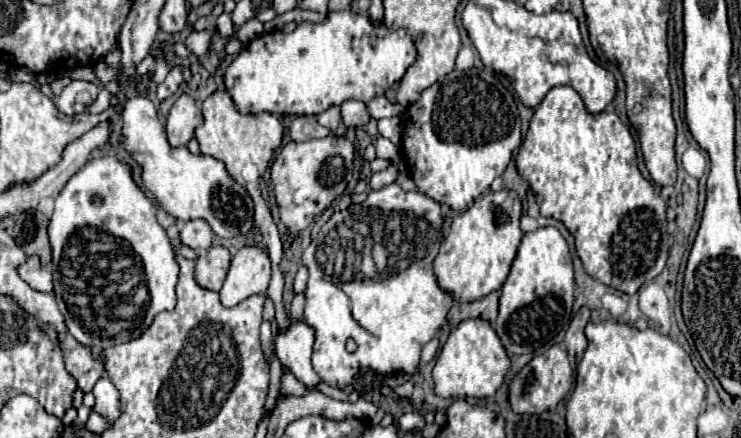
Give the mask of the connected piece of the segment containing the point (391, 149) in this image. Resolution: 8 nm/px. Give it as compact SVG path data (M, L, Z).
M379 136L375 141L377 158L385 158L385 160L393 160L399 154L399 148L382 136Z

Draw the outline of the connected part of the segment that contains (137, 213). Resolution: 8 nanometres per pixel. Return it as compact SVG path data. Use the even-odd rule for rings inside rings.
M93 156L81 170L77 170L69 178L65 188L55 198L53 216L49 220L49 240L51 240L51 248L53 248L53 284L55 284L53 292L57 294L57 290L61 290L61 298L67 306L65 324L67 324L69 332L81 344L105 348L105 346L115 346L117 342L127 342L129 338L141 336L141 332L149 328L149 322L153 322L155 314L159 314L163 310L173 310L173 306L175 306L175 284L177 284L177 276L179 276L179 266L173 258L173 246L171 246L165 230L157 222L157 206L135 184L135 180L131 176L131 170L123 162L115 160L113 156Z

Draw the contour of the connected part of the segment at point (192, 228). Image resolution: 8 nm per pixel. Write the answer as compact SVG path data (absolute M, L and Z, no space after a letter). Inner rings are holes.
M189 220L181 228L181 242L193 250L207 250L213 242L213 230L205 220Z

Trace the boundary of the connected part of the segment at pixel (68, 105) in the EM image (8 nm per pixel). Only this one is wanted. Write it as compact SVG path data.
M71 80L57 98L57 108L63 114L81 114L97 98L97 86L87 80Z

